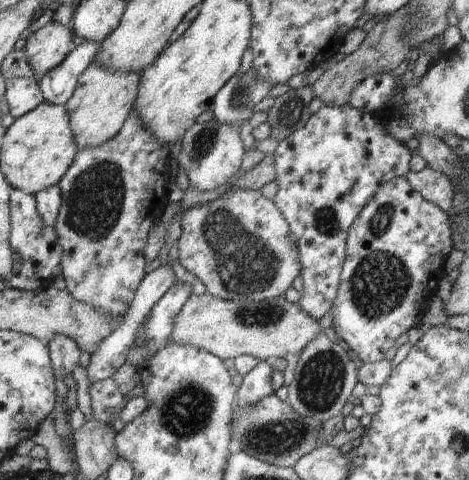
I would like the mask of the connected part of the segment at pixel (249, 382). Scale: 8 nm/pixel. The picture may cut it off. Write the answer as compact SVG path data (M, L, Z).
M260 361L254 369L251 369L237 388L236 407L251 406L261 402L266 396L274 396L272 372L271 361Z

